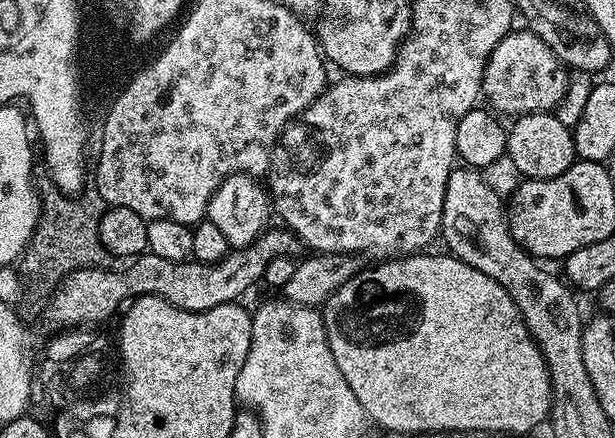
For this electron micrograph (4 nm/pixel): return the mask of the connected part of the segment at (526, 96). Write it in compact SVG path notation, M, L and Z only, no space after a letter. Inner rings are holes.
M527 27L514 28L499 44L485 64L481 91L490 110L498 114L548 113L561 104L567 84L566 66Z

